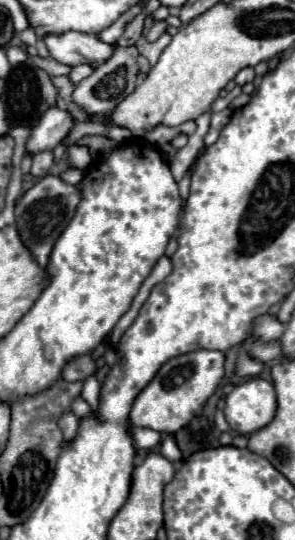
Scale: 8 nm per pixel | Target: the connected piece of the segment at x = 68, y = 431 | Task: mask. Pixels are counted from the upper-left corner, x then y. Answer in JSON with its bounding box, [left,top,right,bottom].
[59,412,79,440]

